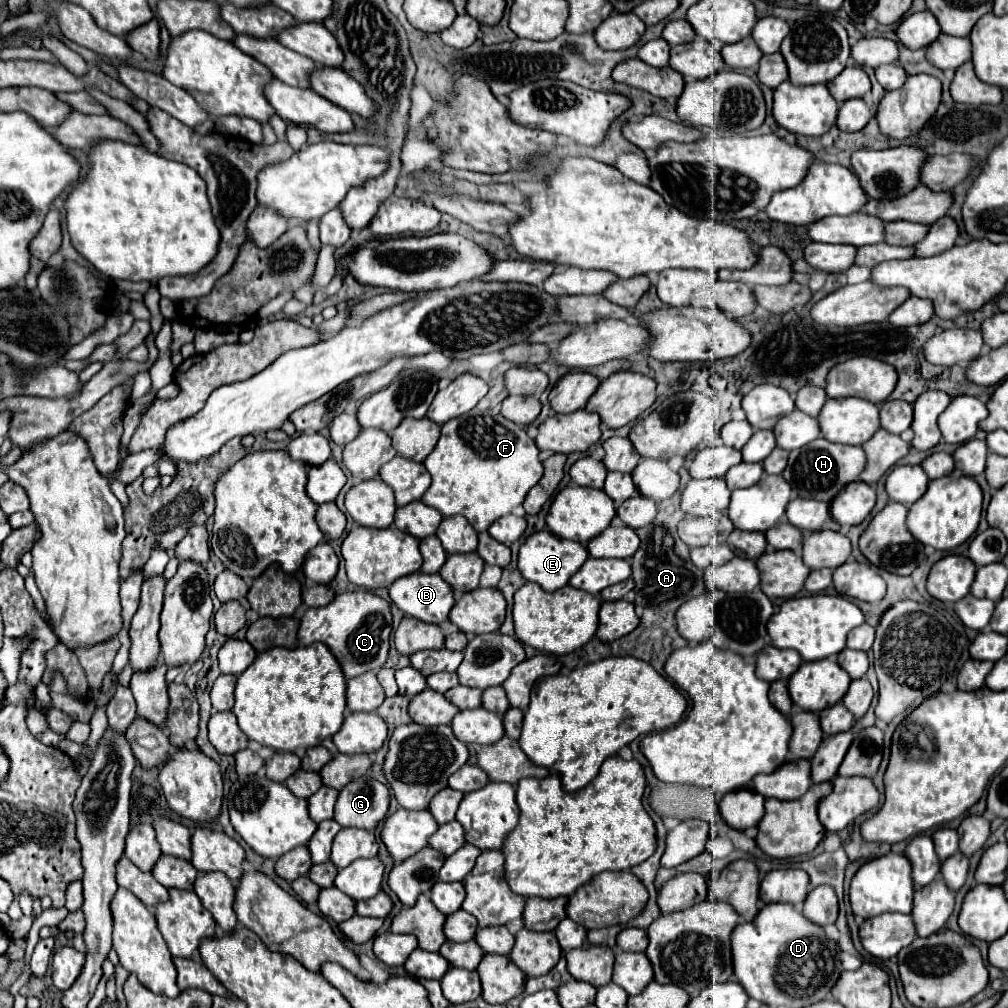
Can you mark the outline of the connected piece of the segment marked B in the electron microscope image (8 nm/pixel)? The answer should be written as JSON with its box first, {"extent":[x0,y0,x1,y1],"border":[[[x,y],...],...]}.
{"extent":[390,571,454,625],"border":[[[416,571],[412,575],[396,579],[396,583],[390,585],[390,599],[406,615],[416,617],[416,619],[426,621],[426,623],[436,623],[436,625],[442,623],[448,617],[448,613],[450,613],[450,609],[454,605],[454,593],[446,585],[446,581],[438,573],[436,575],[426,575],[422,571]]]}

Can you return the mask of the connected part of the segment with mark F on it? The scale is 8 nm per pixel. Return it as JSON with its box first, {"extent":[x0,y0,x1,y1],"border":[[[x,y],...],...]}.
{"extent":[422,409,542,531],"border":[[[472,409],[442,425],[438,445],[424,459],[432,483],[422,501],[438,509],[444,517],[464,515],[476,531],[486,531],[498,517],[520,507],[526,493],[542,479],[538,453],[538,447],[522,425],[512,423],[490,409]]]}

